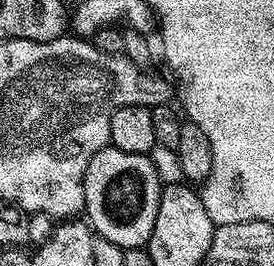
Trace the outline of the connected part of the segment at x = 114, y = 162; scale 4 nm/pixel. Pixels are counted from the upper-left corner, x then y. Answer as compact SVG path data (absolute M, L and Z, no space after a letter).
M111 146L98 150L98 154L90 158L90 166L86 166L84 175L84 212L87 223L95 235L106 238L123 249L142 248L147 245L154 230L154 218L158 218L158 202L162 187L160 172L152 159L151 155L126 154L126 150L118 150Z

